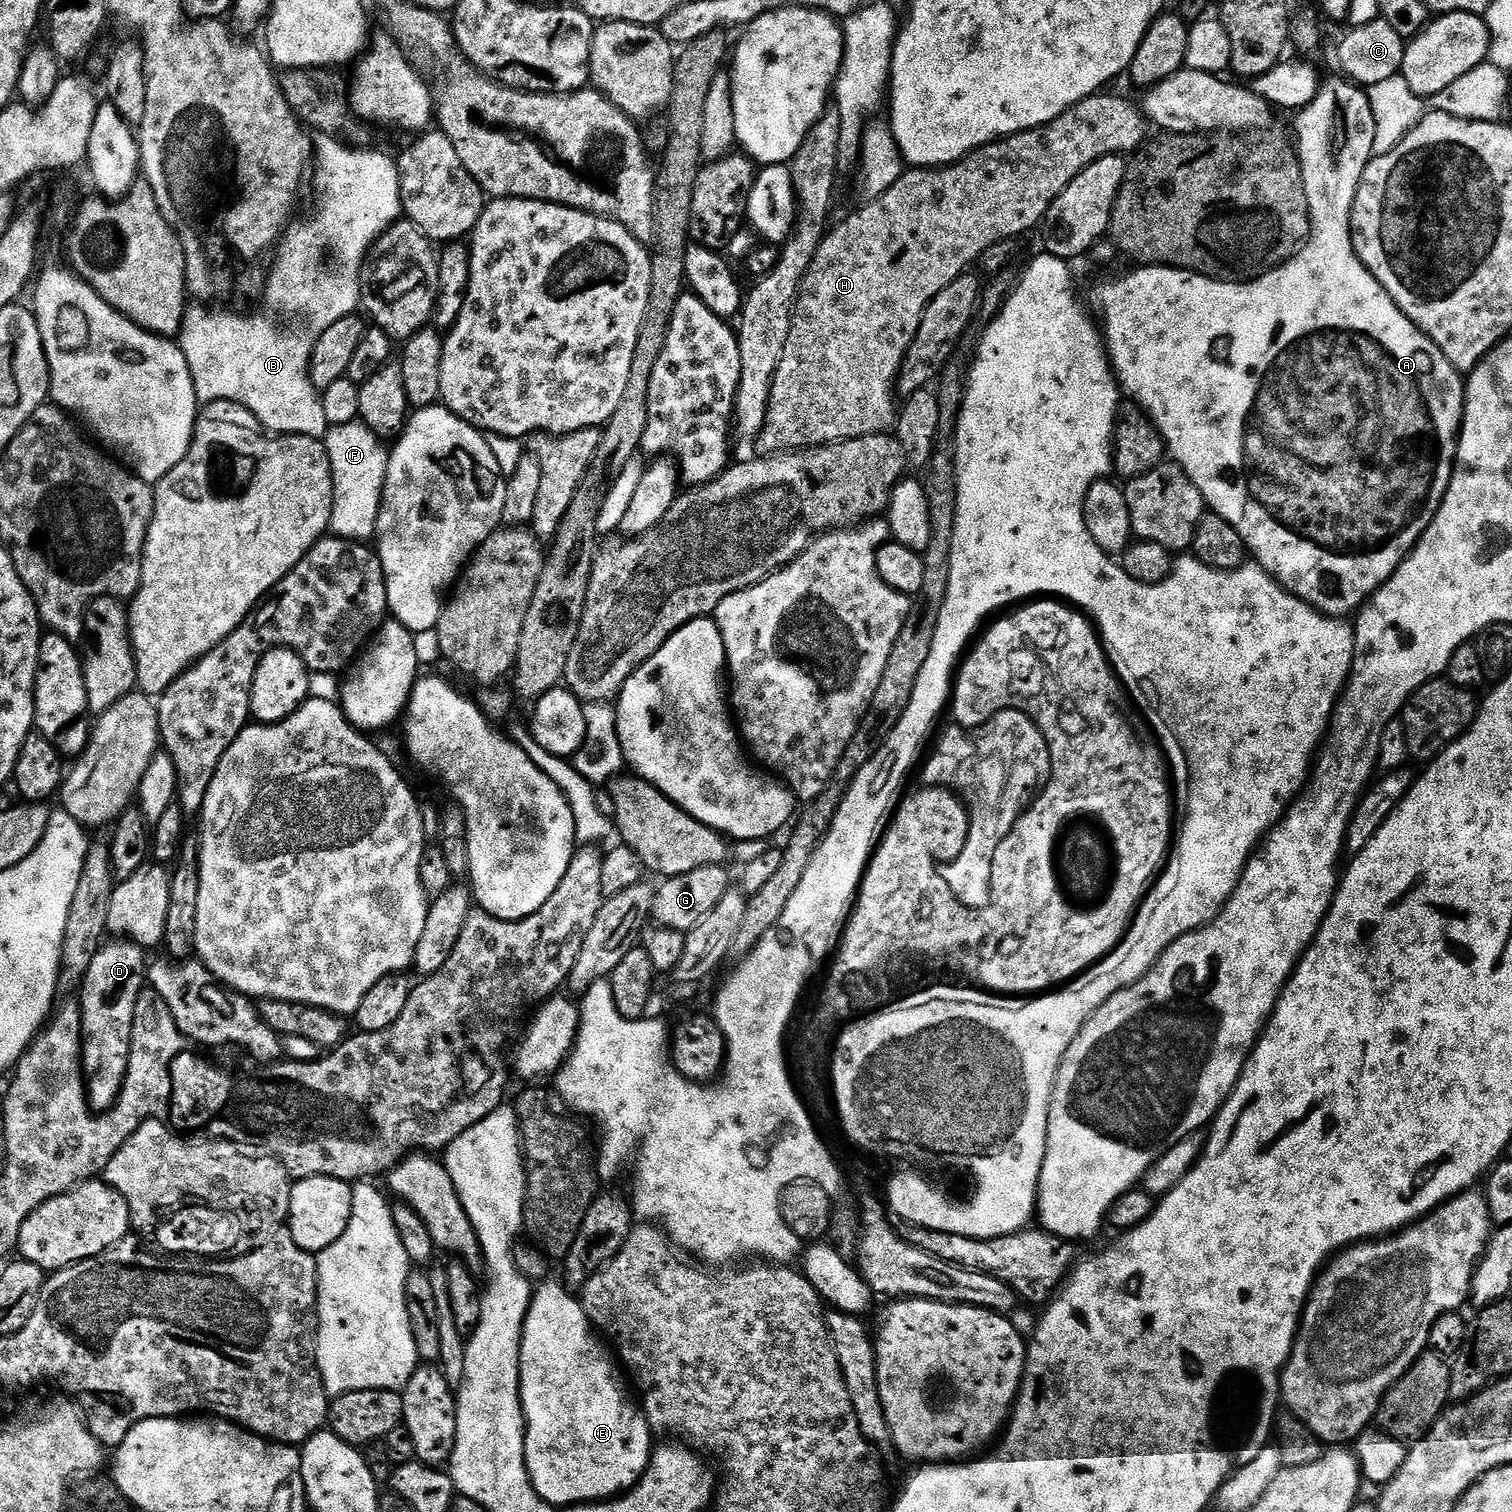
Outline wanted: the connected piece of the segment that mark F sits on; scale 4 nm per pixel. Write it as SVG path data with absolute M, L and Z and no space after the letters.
M352 421L346 425L331 425L328 429L327 435L324 437L325 444L327 446L327 454L330 458L331 462L331 470L332 470L332 477L335 478L335 496L332 499L332 514L331 514L331 522L329 524L329 529L331 533L336 536L340 536L345 540L359 540L361 542L369 541L375 537L376 526L377 526L377 518L378 514L380 513L380 506L383 500L384 494L384 486L385 486L385 476L388 473L388 457L389 451L387 447L384 448L381 444L381 439L379 436L376 435L375 432L372 431L366 424L362 422Z

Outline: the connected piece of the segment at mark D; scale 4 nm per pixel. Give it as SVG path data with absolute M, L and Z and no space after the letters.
M124 938L113 941L105 943L95 955L78 994L84 1034L82 1067L88 1075L86 1091L89 1105L98 1112L111 1109L122 1089L134 1007L147 981L148 960L142 947Z

